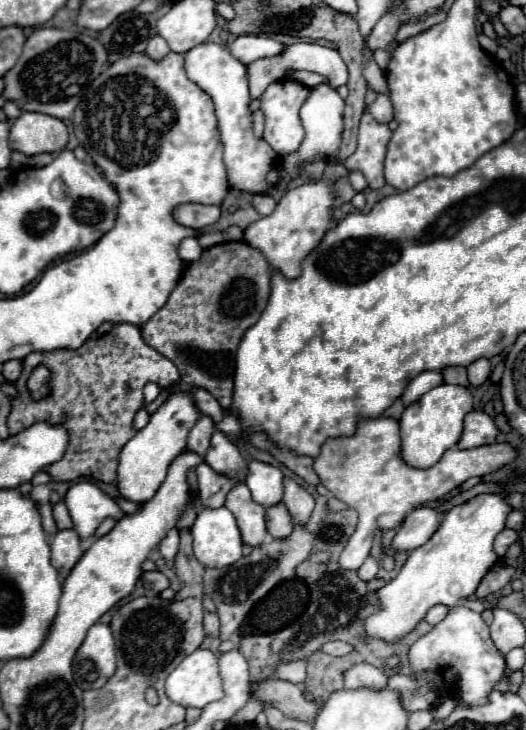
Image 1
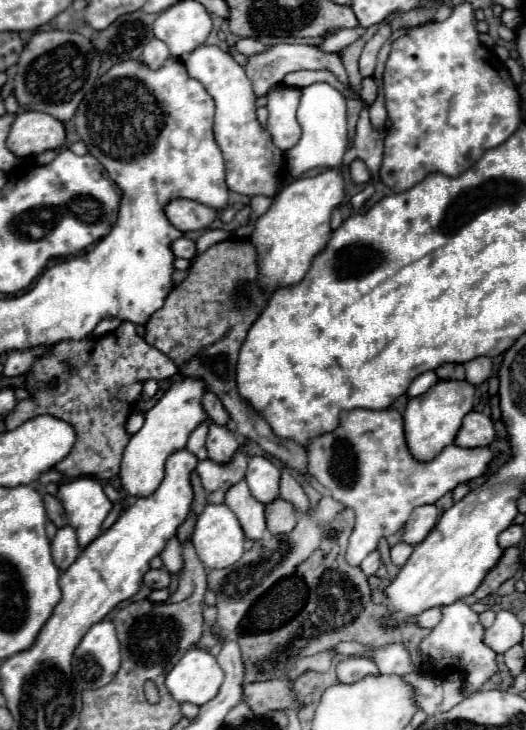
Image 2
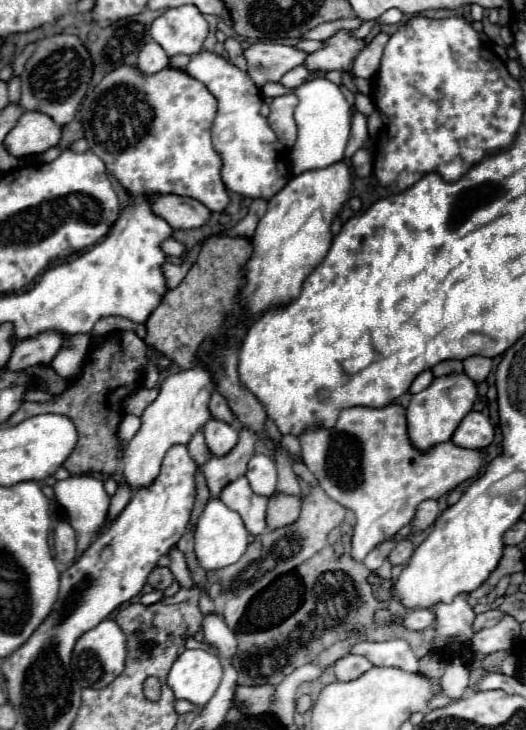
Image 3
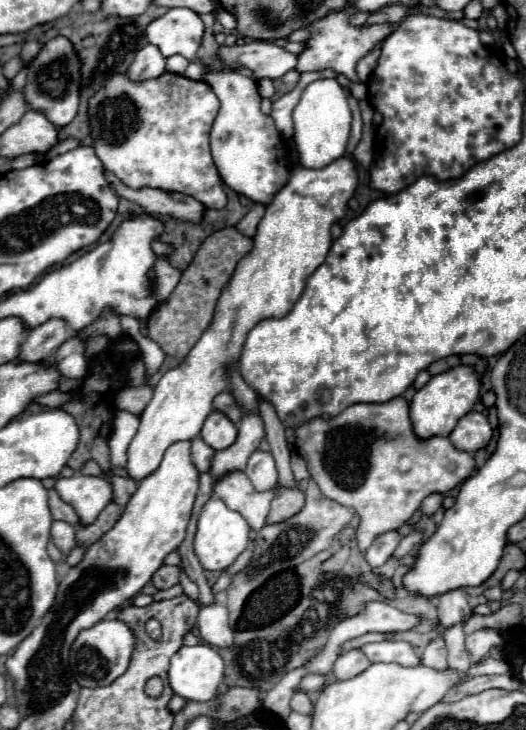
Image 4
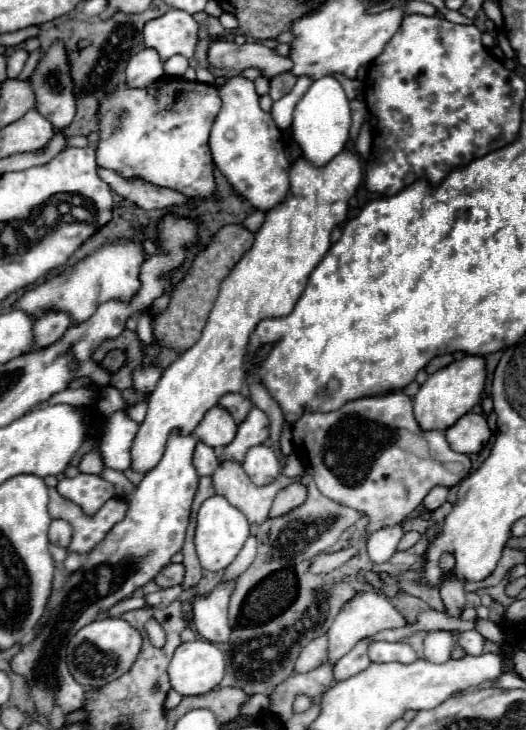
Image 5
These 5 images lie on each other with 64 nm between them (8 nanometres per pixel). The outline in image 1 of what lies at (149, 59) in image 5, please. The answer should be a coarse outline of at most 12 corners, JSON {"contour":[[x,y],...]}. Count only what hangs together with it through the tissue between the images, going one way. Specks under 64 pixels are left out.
{"contour":[[162,36],[150,38],[146,54],[162,60],[170,48]]}

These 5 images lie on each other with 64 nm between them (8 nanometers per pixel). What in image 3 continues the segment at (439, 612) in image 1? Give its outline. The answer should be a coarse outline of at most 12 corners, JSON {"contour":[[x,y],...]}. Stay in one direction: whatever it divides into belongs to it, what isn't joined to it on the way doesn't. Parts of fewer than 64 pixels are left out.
{"contour":[[412,610],[402,624],[424,630],[436,620],[434,610]]}

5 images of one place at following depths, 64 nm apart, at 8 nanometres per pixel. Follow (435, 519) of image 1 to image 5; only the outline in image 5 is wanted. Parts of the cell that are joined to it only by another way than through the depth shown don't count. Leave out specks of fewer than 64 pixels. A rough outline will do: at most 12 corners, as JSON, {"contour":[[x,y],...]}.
{"contour":[[432,488],[424,498],[428,512],[442,506],[448,488]]}

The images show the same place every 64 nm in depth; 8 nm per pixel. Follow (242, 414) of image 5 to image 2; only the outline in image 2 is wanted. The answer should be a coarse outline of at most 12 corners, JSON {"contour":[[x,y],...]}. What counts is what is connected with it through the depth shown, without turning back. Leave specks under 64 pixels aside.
{"contour":[[204,392],[202,406],[212,422],[224,426],[228,412],[216,394]]}

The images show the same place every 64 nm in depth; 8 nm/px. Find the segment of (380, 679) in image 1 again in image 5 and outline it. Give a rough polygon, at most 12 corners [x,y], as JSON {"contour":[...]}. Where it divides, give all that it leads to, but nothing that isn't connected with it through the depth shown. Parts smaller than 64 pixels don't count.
{"contour":[[360,640],[334,666],[334,678],[346,680],[370,666]]}

